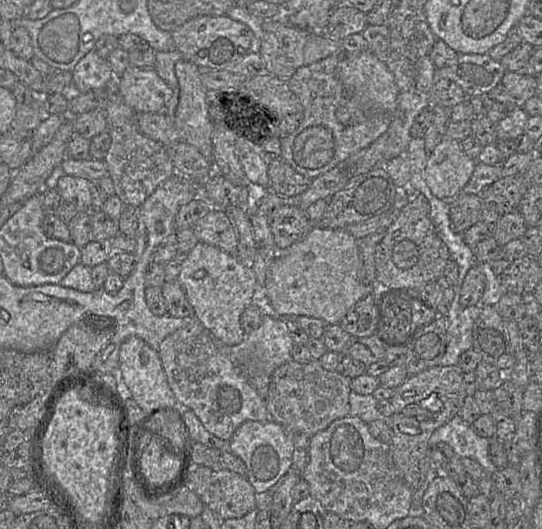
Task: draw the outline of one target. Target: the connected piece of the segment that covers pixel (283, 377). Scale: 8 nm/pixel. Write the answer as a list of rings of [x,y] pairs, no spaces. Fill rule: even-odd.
[[[318,360],[308,363],[289,361],[271,375],[266,405],[270,419],[281,425],[287,433],[312,437],[333,421],[349,416],[351,391],[350,378],[337,371],[324,369]]]

